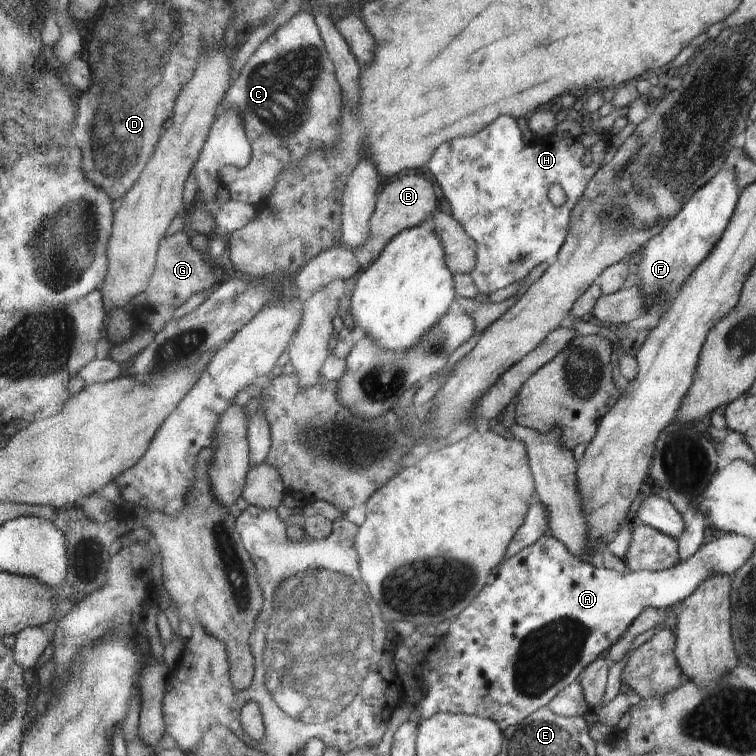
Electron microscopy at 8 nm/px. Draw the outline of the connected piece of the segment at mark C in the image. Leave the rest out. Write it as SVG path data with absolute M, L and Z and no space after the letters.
M298 12L256 48L252 57L244 64L238 79L224 95L225 110L236 109L242 115L245 133L252 150L247 166L226 164L217 172L219 183L229 189L230 200L244 202L244 204L262 202L272 192L280 176L280 170L286 164L296 166L296 162L308 156L308 148L328 150L336 144L340 134L338 122L344 106L342 106L342 90L334 74L334 61L328 56L326 42L319 31L315 17L310 14Z

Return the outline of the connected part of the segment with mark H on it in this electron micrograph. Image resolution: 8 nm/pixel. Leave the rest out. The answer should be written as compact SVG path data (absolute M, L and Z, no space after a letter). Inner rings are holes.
M500 116L500 120L484 128L484 132L478 132L472 138L450 140L440 152L436 152L436 156L432 156L432 162L426 164L424 170L437 180L447 211L476 241L478 262L469 275L479 292L490 295L514 282L523 281L534 266L559 254L570 230L574 208L599 170L606 150L611 147L611 137L610 132L602 134L601 140L589 150L580 144L579 138L560 138L556 133L526 142L516 120L512 116ZM552 184L560 184L564 189L566 202L562 206L555 206L548 199L548 188Z

